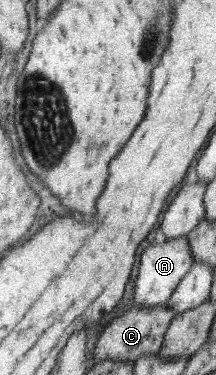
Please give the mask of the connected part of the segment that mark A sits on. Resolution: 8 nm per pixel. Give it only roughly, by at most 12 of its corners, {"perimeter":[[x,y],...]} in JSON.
{"perimeter":[[189,237],[140,257],[135,305],[168,303],[193,266]]}

